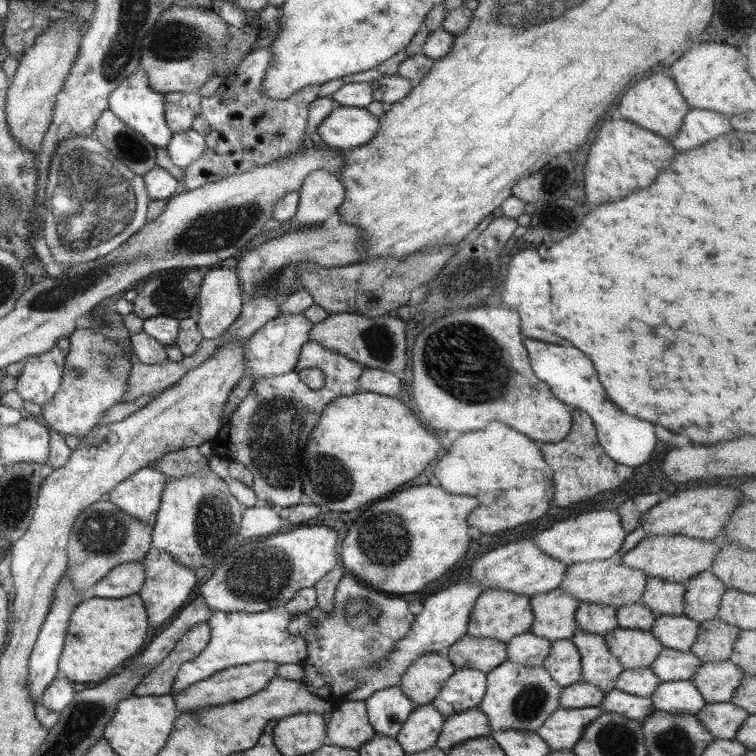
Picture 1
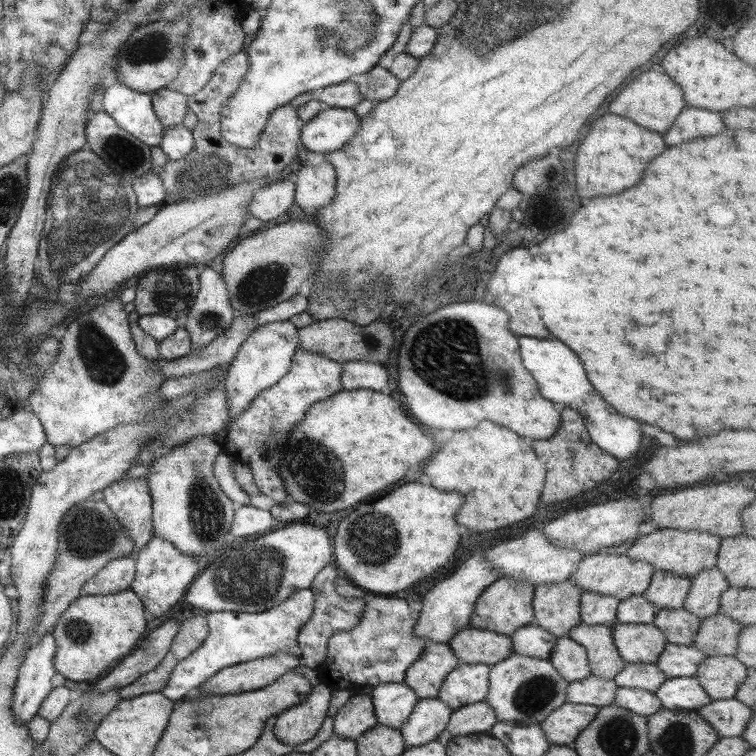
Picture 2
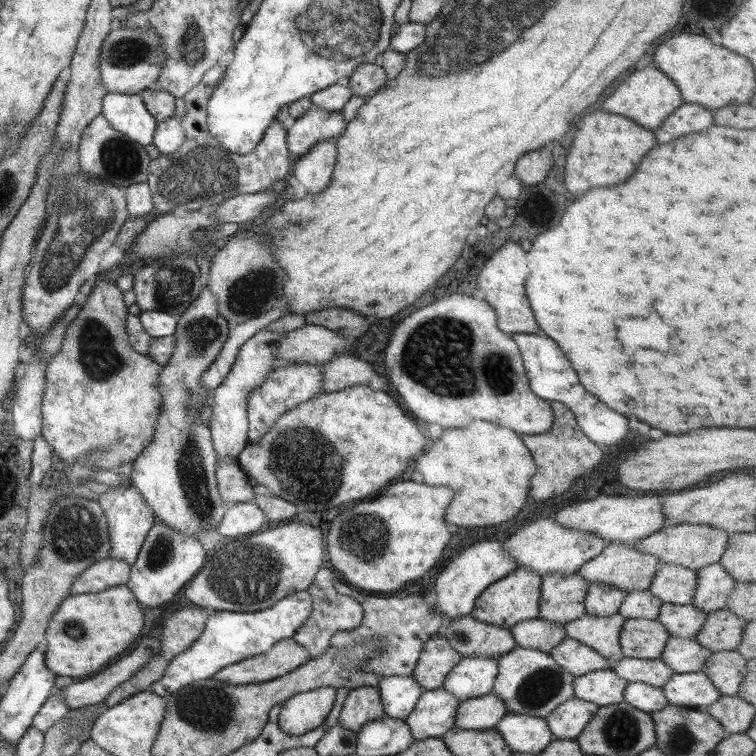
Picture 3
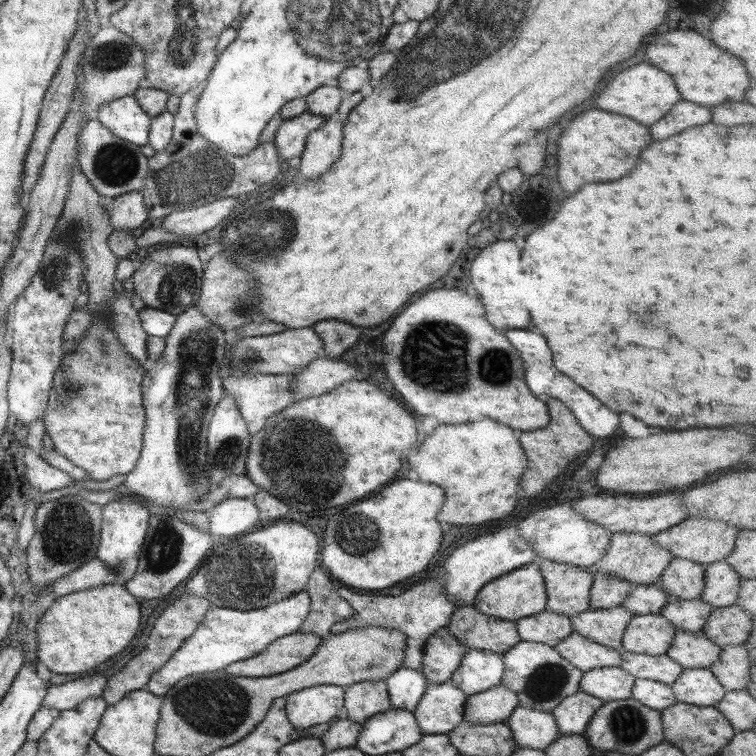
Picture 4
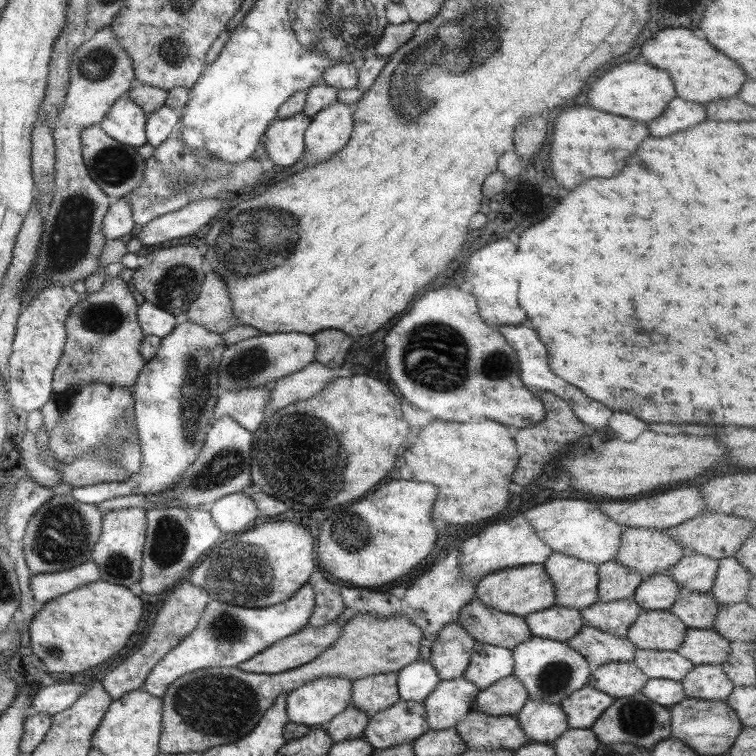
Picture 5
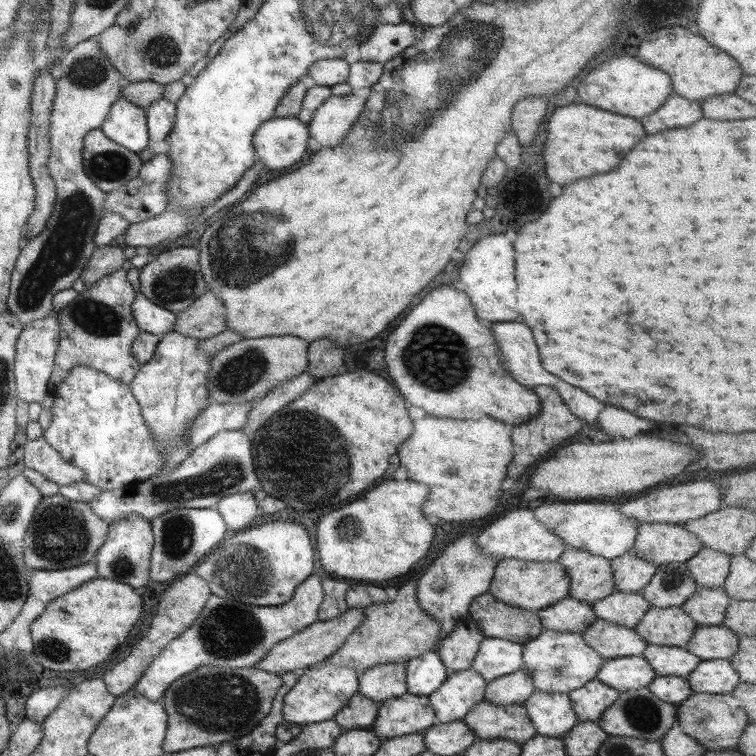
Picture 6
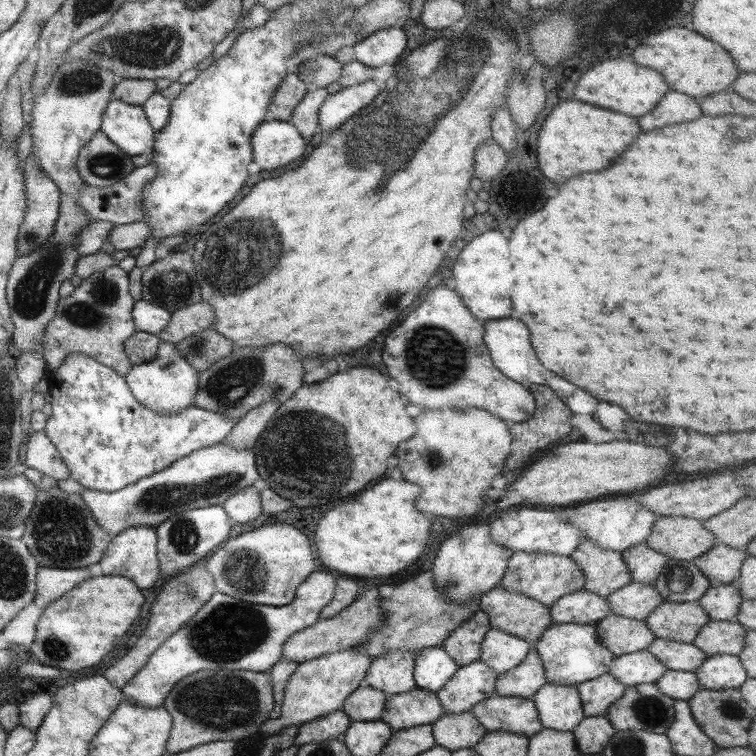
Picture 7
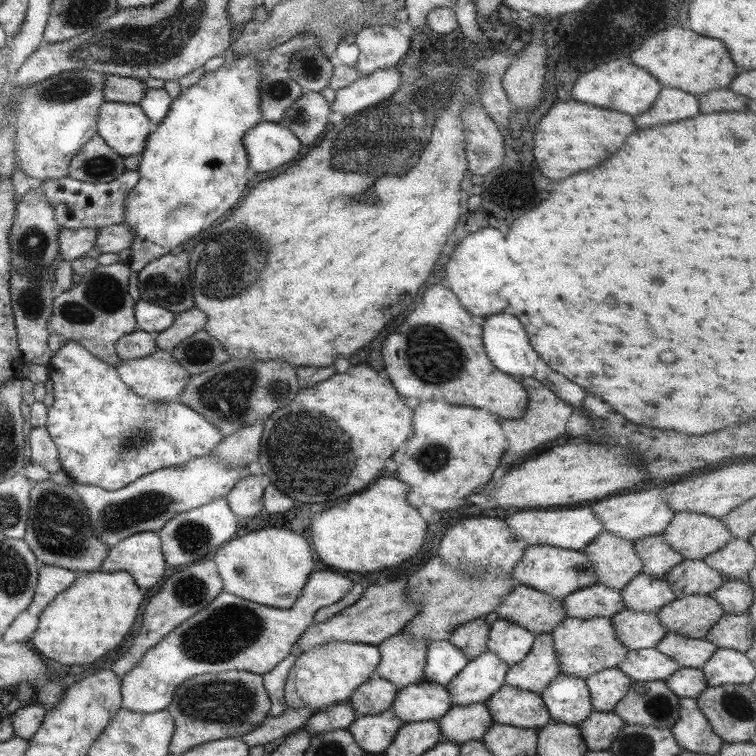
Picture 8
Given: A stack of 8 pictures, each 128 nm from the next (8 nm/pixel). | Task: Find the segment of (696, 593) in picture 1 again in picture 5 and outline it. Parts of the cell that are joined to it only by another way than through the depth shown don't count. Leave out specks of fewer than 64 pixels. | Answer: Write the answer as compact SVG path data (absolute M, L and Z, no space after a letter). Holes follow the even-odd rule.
M733 557L720 558L710 593L720 605L743 602L751 577Z

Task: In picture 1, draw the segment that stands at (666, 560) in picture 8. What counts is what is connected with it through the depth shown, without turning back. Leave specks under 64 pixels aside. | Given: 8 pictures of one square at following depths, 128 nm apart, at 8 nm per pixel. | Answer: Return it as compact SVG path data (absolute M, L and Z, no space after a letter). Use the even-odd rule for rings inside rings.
M579 601L574 616L576 628L591 634L607 634L618 628L615 611L616 609L609 605Z

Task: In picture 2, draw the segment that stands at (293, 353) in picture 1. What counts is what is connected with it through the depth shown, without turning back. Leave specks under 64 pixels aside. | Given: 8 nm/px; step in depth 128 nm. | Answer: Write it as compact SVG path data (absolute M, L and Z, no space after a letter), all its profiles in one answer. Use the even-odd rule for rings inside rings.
M289 321L265 323L257 325L241 343L235 358L228 363L225 383L222 384L226 392L229 421L225 421L225 428L215 434L215 444L225 444L223 438L229 432L230 422L249 406L249 402L253 401L261 390L277 384L279 379L287 374L292 356L298 348L297 331L298 328Z

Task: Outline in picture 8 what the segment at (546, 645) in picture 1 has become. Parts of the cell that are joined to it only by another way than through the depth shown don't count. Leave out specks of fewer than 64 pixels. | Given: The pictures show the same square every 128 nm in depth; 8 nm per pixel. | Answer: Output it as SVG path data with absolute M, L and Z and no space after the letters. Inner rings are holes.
M598 583L574 590L562 598L562 609L565 611L565 616L581 620L596 616L608 618L623 608L620 591Z

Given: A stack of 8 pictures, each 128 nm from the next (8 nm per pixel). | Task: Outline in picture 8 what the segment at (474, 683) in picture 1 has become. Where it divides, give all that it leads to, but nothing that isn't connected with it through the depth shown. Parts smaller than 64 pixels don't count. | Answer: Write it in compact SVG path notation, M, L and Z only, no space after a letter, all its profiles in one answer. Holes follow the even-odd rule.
M495 619L488 632L486 652L510 667L529 653L534 638L530 632L516 624Z

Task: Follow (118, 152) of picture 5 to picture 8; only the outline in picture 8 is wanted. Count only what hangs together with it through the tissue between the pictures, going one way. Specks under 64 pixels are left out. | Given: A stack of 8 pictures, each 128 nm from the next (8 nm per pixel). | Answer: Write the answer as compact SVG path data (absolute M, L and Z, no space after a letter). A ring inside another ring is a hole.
M95 135L71 159L67 178L89 183L111 182L127 171L123 159L100 136Z

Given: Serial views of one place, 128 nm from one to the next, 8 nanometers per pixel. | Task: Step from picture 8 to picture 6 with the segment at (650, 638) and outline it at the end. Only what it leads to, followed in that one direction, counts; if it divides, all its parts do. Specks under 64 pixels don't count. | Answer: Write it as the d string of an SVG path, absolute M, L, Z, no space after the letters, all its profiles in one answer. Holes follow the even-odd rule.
M595 619L580 632L584 643L602 660L643 655L647 644L632 628L617 626L606 620Z

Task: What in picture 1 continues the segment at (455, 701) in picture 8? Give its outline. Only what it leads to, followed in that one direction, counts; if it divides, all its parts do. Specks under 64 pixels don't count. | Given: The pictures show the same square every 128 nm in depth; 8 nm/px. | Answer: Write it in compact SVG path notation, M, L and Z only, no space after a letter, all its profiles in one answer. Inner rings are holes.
M433 705L418 706L411 711L394 739L403 749L404 754L423 752L436 746L443 721L444 718Z

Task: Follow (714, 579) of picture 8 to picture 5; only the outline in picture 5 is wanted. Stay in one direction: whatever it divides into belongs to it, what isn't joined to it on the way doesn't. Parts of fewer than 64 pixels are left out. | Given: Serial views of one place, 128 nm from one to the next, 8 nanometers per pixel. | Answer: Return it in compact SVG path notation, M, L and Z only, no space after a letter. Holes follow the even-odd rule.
M664 571L642 579L631 599L642 611L668 610L681 594L677 583Z

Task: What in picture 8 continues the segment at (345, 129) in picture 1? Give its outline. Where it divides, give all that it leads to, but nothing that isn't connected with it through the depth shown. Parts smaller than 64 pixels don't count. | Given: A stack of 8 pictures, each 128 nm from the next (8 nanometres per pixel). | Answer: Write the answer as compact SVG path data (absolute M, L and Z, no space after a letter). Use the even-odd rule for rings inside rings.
M259 121L242 138L248 166L253 171L275 170L297 156L299 139L284 123Z

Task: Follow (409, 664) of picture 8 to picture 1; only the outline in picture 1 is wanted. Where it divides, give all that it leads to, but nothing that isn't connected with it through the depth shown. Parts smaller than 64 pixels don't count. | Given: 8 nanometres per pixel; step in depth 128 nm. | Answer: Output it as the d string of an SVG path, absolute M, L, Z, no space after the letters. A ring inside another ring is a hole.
M339 701L326 725L326 743L357 750L376 734L368 723L364 701Z

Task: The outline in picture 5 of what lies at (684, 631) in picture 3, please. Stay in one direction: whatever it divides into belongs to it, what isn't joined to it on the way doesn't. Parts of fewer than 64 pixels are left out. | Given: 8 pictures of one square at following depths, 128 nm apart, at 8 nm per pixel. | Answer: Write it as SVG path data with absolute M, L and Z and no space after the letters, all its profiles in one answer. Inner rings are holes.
M693 592L681 594L668 610L688 629L711 629L719 606L710 592Z

